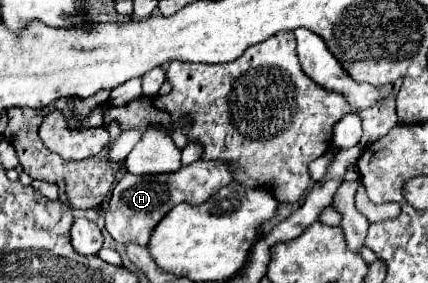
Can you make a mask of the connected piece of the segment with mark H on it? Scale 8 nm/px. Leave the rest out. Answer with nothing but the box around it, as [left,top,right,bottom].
[106,159,232,247]

